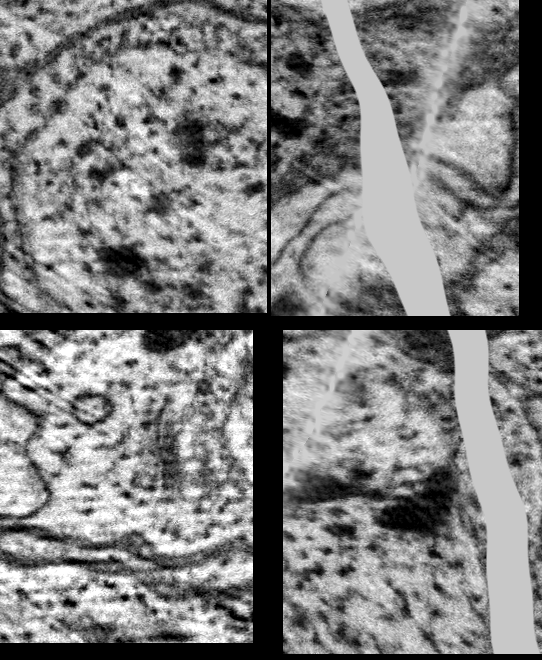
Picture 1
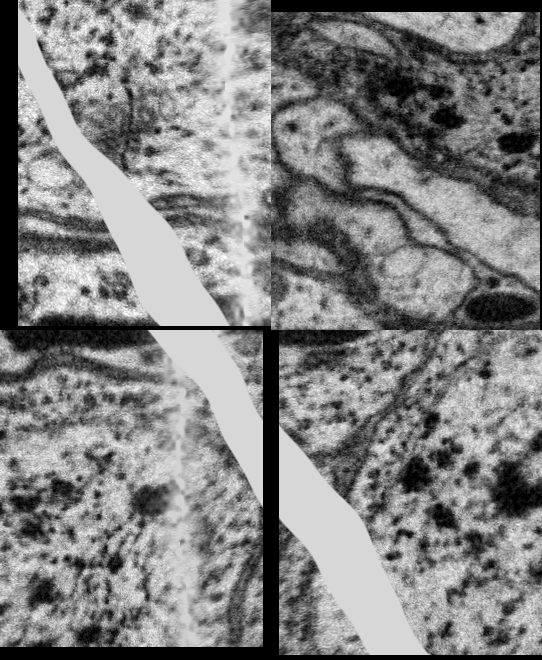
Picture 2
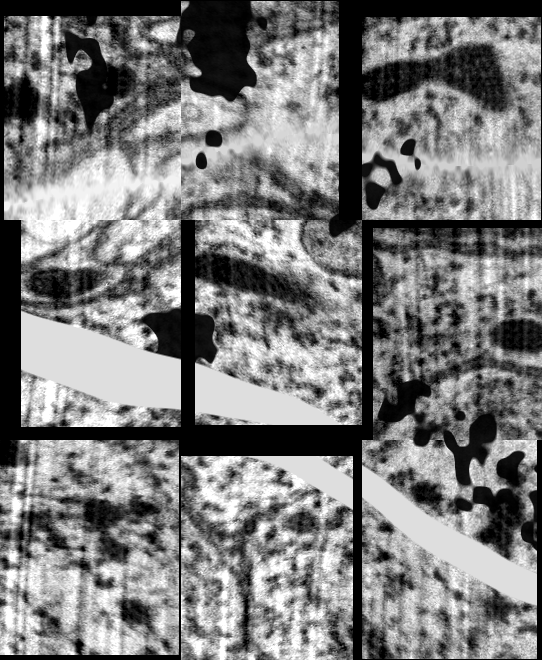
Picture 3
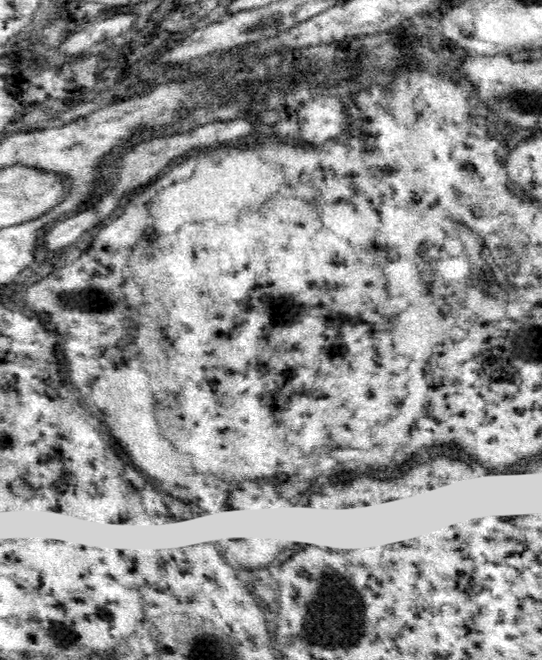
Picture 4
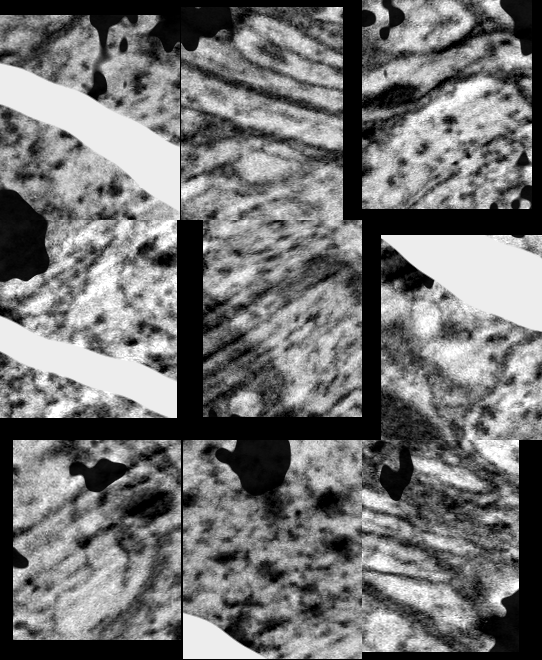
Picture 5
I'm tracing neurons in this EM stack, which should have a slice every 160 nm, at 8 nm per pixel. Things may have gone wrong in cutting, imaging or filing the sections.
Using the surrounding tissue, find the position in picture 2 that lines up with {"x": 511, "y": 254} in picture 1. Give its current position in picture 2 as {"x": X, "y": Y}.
{"x": 303, "y": 292}

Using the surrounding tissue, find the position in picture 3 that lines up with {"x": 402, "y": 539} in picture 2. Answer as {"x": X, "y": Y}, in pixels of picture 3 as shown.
{"x": 161, "y": 574}

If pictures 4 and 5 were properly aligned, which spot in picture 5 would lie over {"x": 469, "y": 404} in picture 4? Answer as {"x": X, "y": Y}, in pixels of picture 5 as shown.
{"x": 51, "y": 406}

